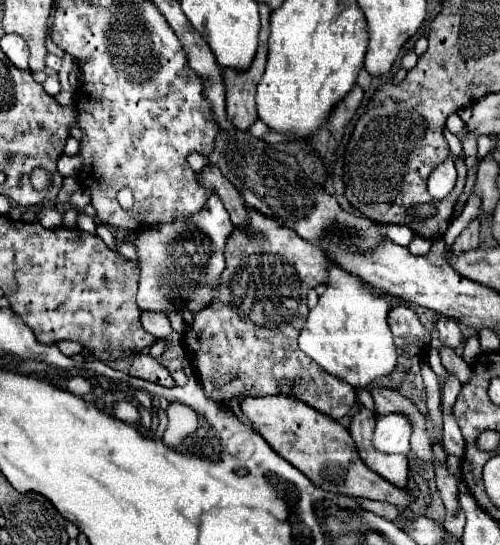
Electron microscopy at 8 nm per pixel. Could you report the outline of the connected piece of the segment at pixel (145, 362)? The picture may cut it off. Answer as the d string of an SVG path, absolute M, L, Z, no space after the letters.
M140 352L132 358L130 376L136 376L136 378L142 378L142 380L160 384L160 386L174 386L170 372L166 368L162 368L158 364L158 360L152 358L148 352Z

